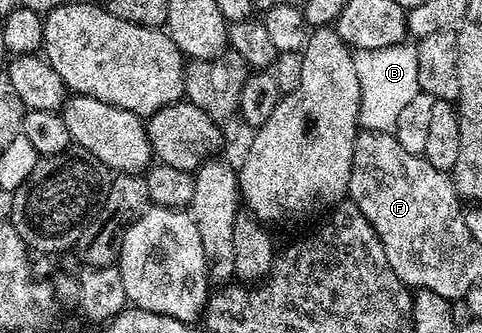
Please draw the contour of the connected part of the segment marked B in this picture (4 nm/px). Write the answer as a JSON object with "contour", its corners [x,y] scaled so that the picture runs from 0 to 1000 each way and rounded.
{"contour":[[[853,129],[820,132],[784,150],[741,153],[734,210],[743,210],[747,261],[749,387],[811,399],[826,366],[826,339],[871,273],[867,258],[867,162]]]}

